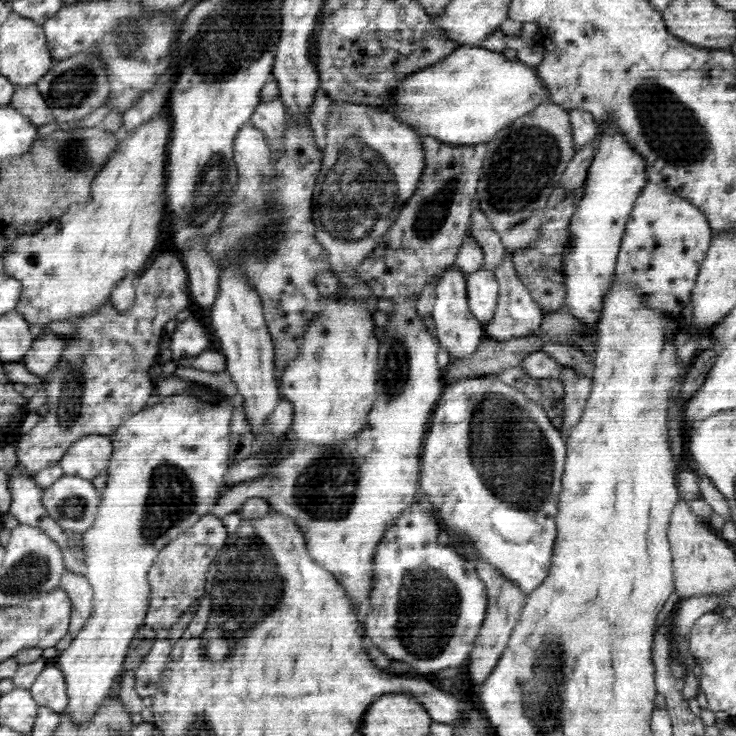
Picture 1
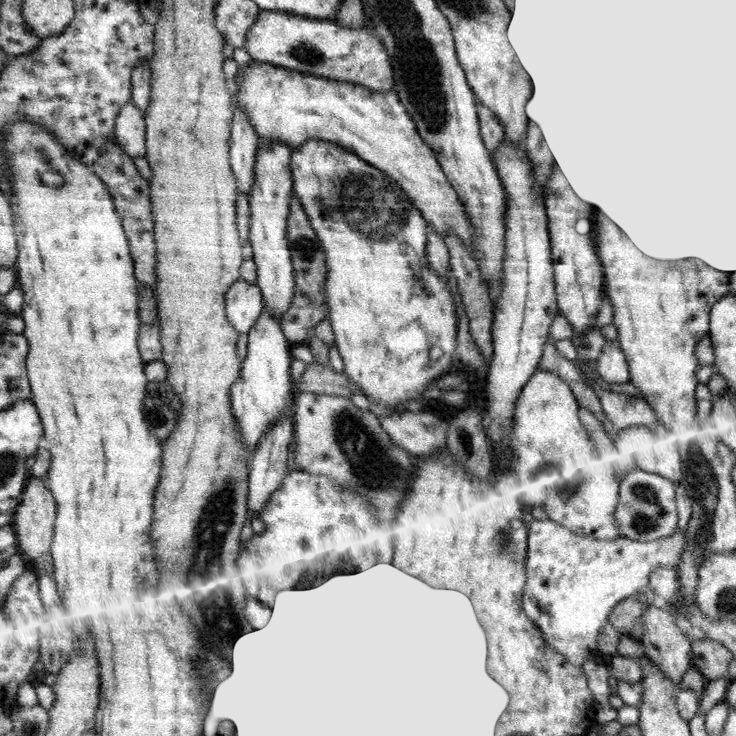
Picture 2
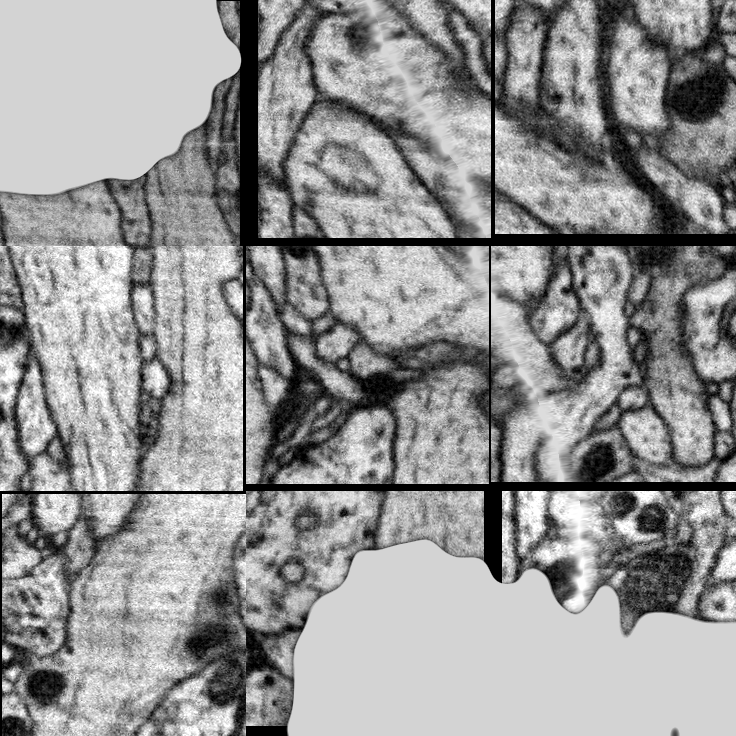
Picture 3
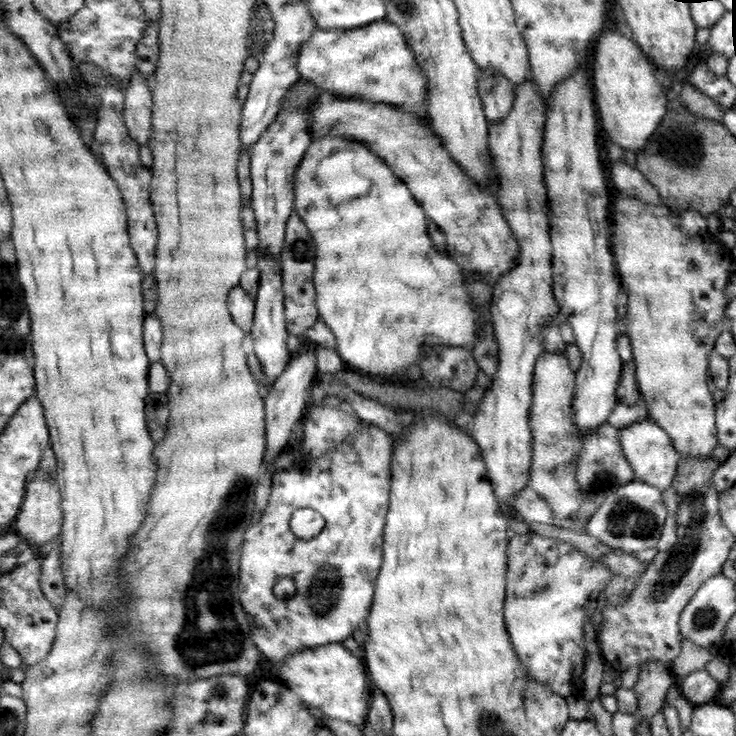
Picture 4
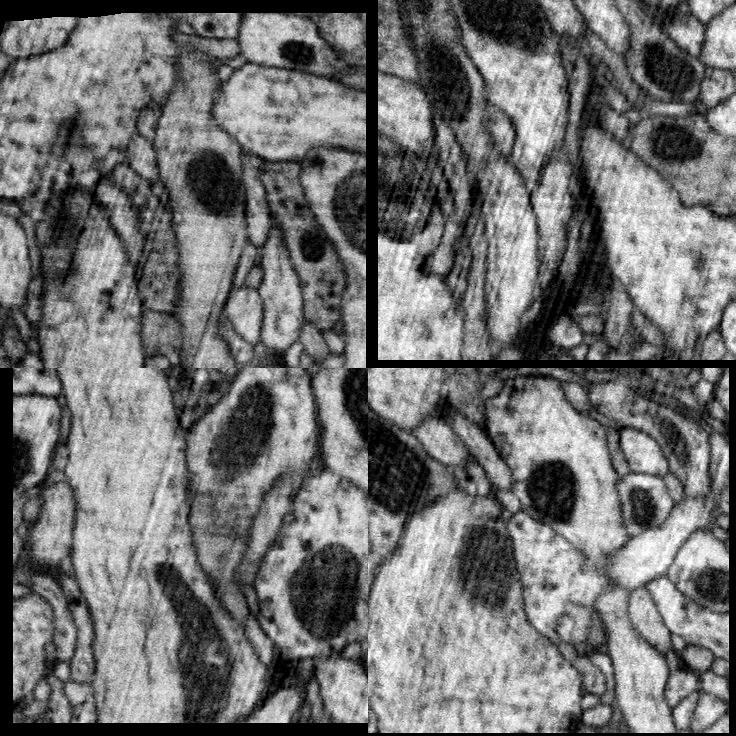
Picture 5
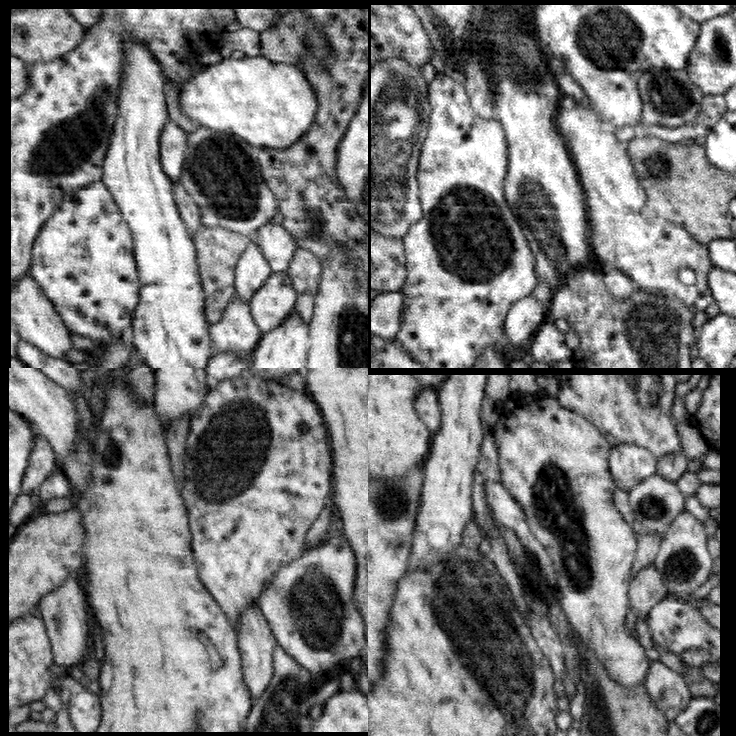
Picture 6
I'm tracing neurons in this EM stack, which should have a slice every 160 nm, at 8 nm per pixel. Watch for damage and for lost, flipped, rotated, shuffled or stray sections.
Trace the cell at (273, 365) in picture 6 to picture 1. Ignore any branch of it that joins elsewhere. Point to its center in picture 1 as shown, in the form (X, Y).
(454, 330)

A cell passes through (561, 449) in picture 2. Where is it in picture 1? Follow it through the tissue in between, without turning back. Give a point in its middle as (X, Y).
(167, 467)

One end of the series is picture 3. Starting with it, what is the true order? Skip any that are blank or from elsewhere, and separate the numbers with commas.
3, 4, 2, 5, 1, 6

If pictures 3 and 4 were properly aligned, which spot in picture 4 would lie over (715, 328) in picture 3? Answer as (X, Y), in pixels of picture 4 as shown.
(709, 341)

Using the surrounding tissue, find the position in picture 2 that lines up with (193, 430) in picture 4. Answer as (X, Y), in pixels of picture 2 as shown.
(185, 425)

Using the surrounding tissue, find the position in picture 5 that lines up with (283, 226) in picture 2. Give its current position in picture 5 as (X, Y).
(288, 237)

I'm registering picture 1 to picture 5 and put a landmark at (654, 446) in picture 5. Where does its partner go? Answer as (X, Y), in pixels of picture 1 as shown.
(74, 449)

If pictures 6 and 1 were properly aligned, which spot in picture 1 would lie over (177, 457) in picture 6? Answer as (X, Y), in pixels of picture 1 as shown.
(567, 462)

